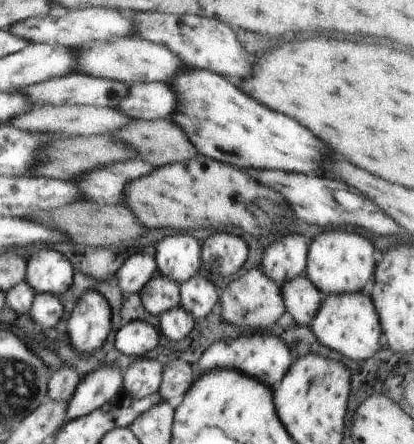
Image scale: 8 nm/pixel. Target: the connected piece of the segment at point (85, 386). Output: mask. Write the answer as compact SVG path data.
M116 364L101 365L99 368L93 369L93 372L85 374L79 381L76 391L68 402L64 424L74 418L88 415L102 404L105 404L108 400L111 400L115 395L119 394L119 392L122 392L123 379L123 370Z

